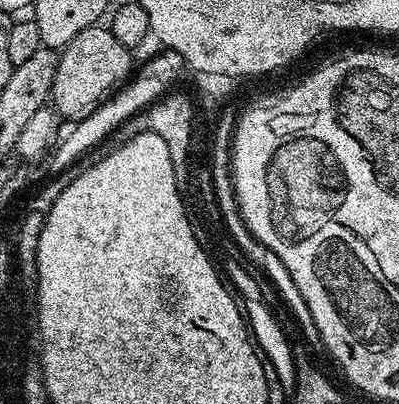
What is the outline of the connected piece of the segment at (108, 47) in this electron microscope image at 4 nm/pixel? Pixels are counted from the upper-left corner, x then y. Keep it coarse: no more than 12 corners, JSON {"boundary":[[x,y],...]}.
{"boundary":[[109,26],[61,48],[49,98],[89,117],[132,74]]}

